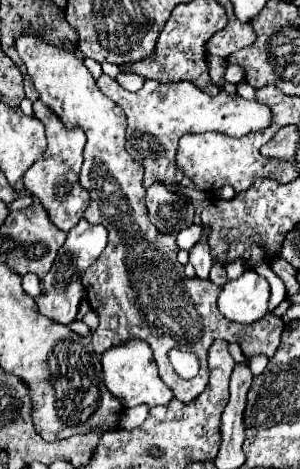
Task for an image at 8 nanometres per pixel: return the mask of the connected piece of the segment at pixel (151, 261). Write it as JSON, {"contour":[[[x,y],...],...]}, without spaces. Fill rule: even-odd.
{"contour":[[[20,35],[20,39],[16,39],[16,51],[18,51],[22,63],[26,65],[28,77],[32,79],[36,91],[40,93],[40,101],[54,115],[58,115],[58,119],[64,123],[66,129],[80,127],[88,135],[88,141],[84,147],[84,163],[82,163],[82,171],[80,171],[80,183],[90,193],[90,205],[84,211],[84,219],[88,223],[100,223],[108,229],[108,245],[106,245],[104,253],[82,275],[82,285],[88,291],[88,303],[100,317],[100,325],[92,333],[92,345],[94,345],[96,355],[100,357],[104,351],[108,351],[116,345],[122,345],[130,339],[146,341],[154,351],[154,359],[160,369],[160,379],[174,391],[174,397],[182,403],[194,401],[204,391],[204,387],[208,383],[206,353],[214,339],[238,341],[242,347],[242,353],[246,353],[250,357],[260,355],[260,353],[272,357],[276,347],[280,345],[284,321],[280,317],[274,317],[268,313],[262,319],[258,319],[256,323],[250,323],[250,327],[248,327],[250,331],[248,329],[238,331],[232,325],[232,321],[222,317],[222,313],[218,311],[216,299],[218,299],[218,293],[222,291],[222,287],[214,285],[212,281],[200,281],[198,277],[188,279],[184,275],[184,267],[176,261],[176,253],[178,253],[178,247],[174,243],[176,237],[160,233],[148,219],[148,209],[144,203],[146,189],[142,185],[144,167],[138,161],[134,161],[126,151],[126,115],[112,99],[108,99],[100,93],[100,89],[96,87],[96,81],[90,75],[90,71],[86,69],[86,65],[80,59],[76,59],[74,53],[56,49],[56,47],[44,43],[42,39],[36,39],[34,35]],[[172,347],[190,347],[190,351],[198,355],[200,373],[194,379],[184,381],[182,377],[176,375],[176,371],[172,369],[172,365],[166,357],[166,353]]]}

